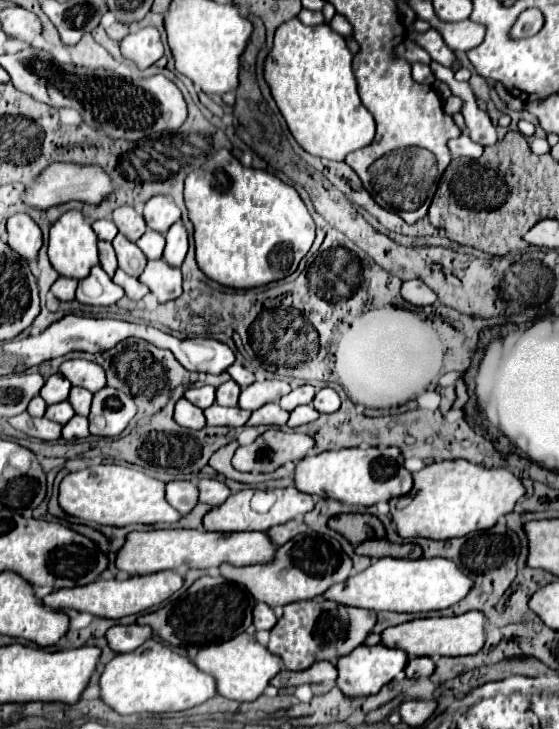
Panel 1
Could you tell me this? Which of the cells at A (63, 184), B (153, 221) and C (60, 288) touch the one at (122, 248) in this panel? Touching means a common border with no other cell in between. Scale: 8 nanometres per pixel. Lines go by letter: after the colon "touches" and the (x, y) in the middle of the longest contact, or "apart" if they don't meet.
A: apart
B: apart
C: apart

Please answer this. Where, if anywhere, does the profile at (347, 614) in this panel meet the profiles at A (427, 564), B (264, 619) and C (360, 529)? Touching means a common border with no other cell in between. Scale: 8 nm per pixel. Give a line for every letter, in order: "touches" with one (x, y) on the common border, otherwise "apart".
A: touches (349, 605)
B: touches (275, 624)
C: apart

